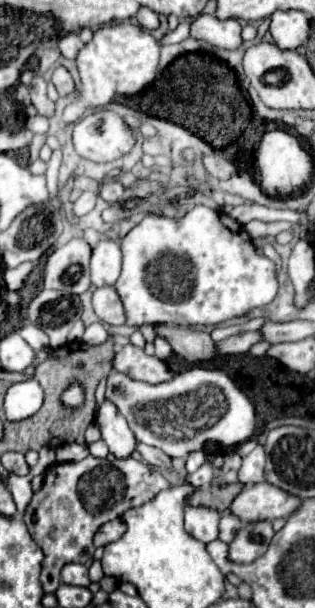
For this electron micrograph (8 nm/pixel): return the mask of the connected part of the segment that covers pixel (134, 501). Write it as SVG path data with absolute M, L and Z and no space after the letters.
M88 456L80 462L54 464L44 474L44 484L34 492L32 502L22 514L30 536L44 552L40 582L44 592L54 592L60 586L60 568L68 562L86 562L94 554L94 534L98 528L126 510L142 506L156 498L158 492L168 490L170 482L148 464L134 458L128 460L100 460Z

